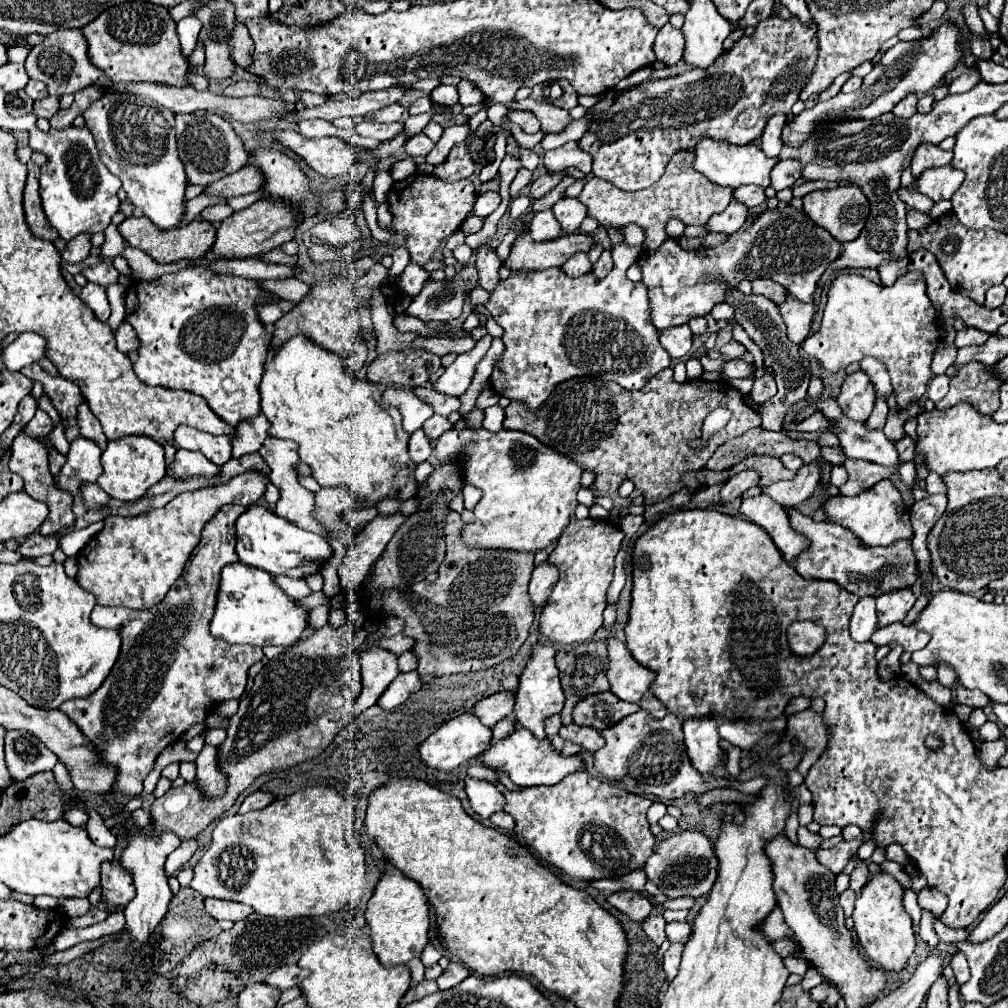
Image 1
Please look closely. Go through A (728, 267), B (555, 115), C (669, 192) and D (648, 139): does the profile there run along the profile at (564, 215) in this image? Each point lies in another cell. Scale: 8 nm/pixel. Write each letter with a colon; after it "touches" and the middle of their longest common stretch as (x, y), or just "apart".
A: apart
B: apart
C: touches (584, 205)
D: apart

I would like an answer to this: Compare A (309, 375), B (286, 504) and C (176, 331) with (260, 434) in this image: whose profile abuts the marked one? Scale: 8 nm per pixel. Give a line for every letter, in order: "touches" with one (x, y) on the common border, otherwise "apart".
A: touches (268, 421)
B: touches (263, 443)
C: touches (247, 419)

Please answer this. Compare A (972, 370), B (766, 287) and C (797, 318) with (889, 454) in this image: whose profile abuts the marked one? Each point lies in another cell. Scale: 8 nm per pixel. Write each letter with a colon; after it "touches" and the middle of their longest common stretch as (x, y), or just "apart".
A: apart
B: apart
C: apart

